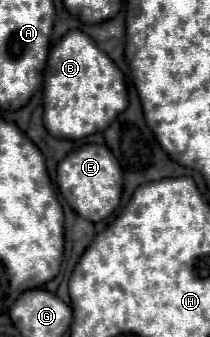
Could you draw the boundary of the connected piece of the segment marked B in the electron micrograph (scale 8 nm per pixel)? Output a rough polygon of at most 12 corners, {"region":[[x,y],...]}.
{"region":[[83,31],[49,53],[43,123],[103,131],[129,105],[121,69]]}

